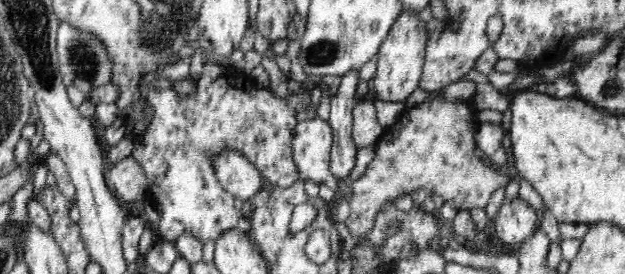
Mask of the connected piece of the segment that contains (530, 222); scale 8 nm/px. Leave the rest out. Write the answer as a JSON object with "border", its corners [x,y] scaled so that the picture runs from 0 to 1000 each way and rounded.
{"border":[[[811,719],[789,821],[806,909],[824,916],[862,836],[862,781],[837,726]]]}

